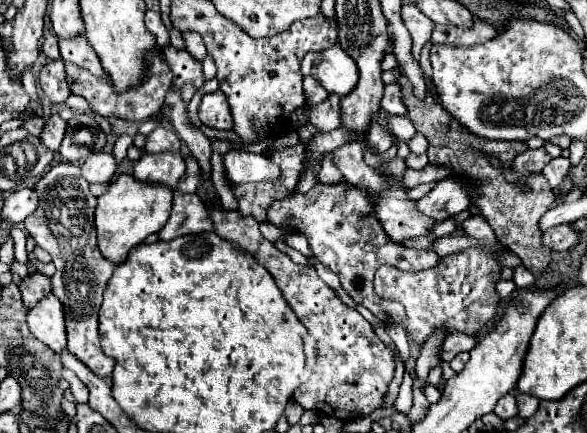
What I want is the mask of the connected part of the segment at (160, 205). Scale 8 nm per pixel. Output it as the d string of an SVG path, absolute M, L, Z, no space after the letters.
M131 174L117 176L109 184L109 188L97 198L95 228L97 228L97 242L101 254L115 264L123 262L123 258L133 246L137 246L147 236L159 232L165 226L171 212L171 200L173 200L173 190L163 184L139 182Z

